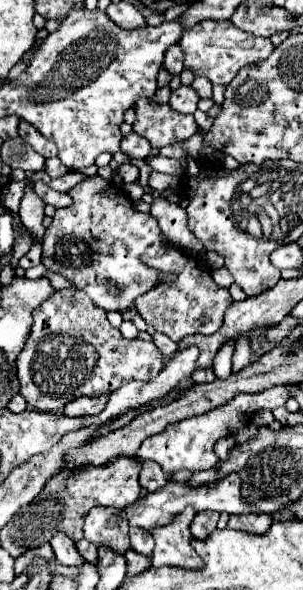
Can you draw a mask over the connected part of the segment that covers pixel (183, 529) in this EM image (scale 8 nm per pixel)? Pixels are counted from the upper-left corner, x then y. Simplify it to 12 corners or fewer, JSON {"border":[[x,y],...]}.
{"border":[[194,509],[154,527],[152,565],[198,569],[190,545]]}

